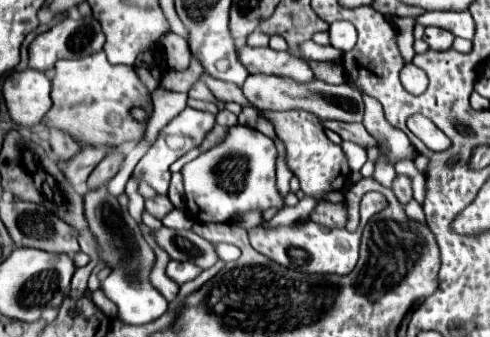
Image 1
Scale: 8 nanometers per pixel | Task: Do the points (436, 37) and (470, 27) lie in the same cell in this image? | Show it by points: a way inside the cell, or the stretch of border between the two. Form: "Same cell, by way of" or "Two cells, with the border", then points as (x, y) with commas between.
Two cells, with the border (426, 27), (435, 26), (438, 28), (443, 28), (444, 30), (448, 30), (448, 32), (452, 32), (452, 34), (455, 37)

